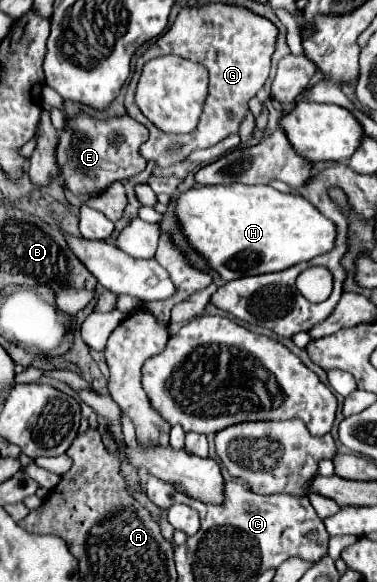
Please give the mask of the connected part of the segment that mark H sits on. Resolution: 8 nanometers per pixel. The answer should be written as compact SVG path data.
M195 186L177 198L175 218L179 220L181 232L187 244L215 270L225 282L243 276L255 276L265 272L279 272L293 264L307 262L333 248L335 224L327 220L311 202L299 198L299 194L283 194L271 186Z

